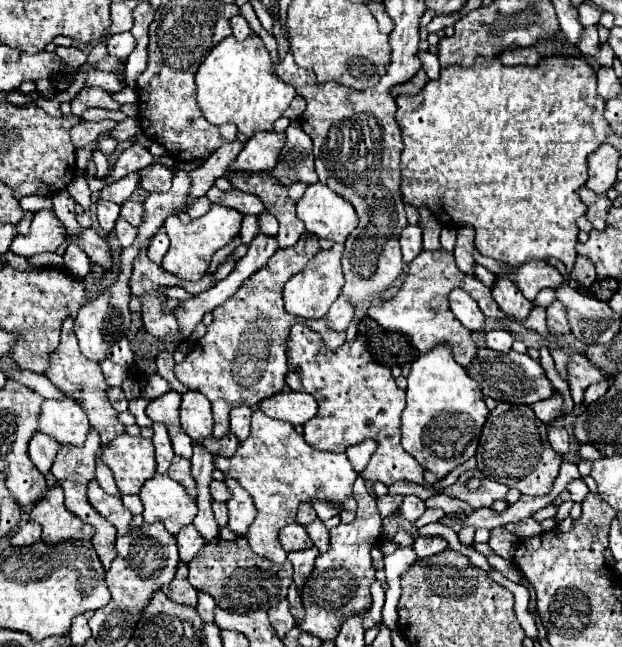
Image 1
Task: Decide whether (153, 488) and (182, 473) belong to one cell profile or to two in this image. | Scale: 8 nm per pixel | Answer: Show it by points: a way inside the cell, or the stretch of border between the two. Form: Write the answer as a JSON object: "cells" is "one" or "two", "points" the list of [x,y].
{"cells":"two","points":[[167,473],[173,480],[179,482],[191,496],[196,497]]}

